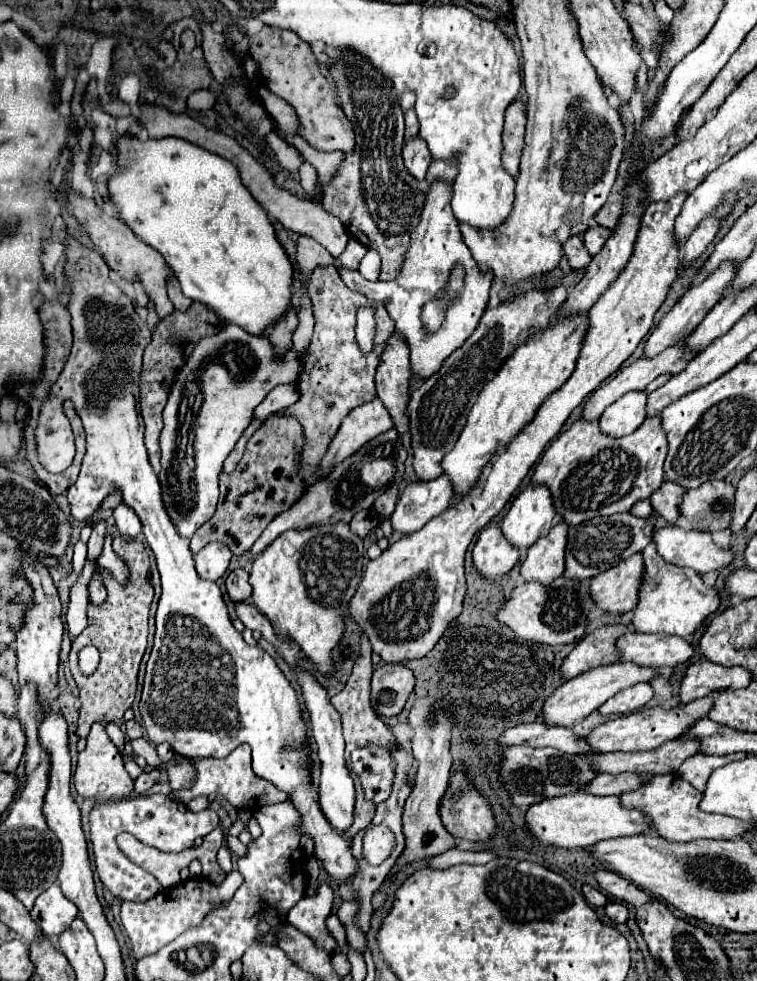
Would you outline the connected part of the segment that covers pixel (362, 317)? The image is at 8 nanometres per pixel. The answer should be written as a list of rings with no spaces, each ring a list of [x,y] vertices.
[[[360,307],[356,315],[355,333],[357,333],[357,343],[361,345],[363,351],[371,351],[373,347],[373,335],[375,335],[375,309],[372,307]]]

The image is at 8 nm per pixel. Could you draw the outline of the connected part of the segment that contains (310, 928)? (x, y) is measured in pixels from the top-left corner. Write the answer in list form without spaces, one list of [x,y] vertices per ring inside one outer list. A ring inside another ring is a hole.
[[[319,881],[315,895],[305,895],[287,915],[287,923],[311,937],[315,945],[327,953],[337,953],[339,945],[327,929],[327,917],[333,909],[333,889],[327,881]]]

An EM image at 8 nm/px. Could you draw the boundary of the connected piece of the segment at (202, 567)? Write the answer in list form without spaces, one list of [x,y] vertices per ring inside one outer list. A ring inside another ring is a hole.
[[[209,543],[195,555],[195,569],[201,579],[217,581],[229,567],[231,551],[225,543]]]

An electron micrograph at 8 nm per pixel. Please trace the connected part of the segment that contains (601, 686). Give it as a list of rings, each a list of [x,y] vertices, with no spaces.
[[[613,663],[613,665],[585,671],[579,677],[573,677],[569,681],[565,681],[563,685],[559,685],[553,691],[553,695],[549,695],[545,699],[543,709],[541,709],[543,723],[547,723],[551,727],[573,727],[577,721],[585,719],[591,711],[595,711],[599,705],[603,705],[609,697],[613,697],[621,689],[627,689],[627,687],[641,683],[641,681],[651,681],[653,677],[655,677],[653,669],[639,667],[635,663]]]

